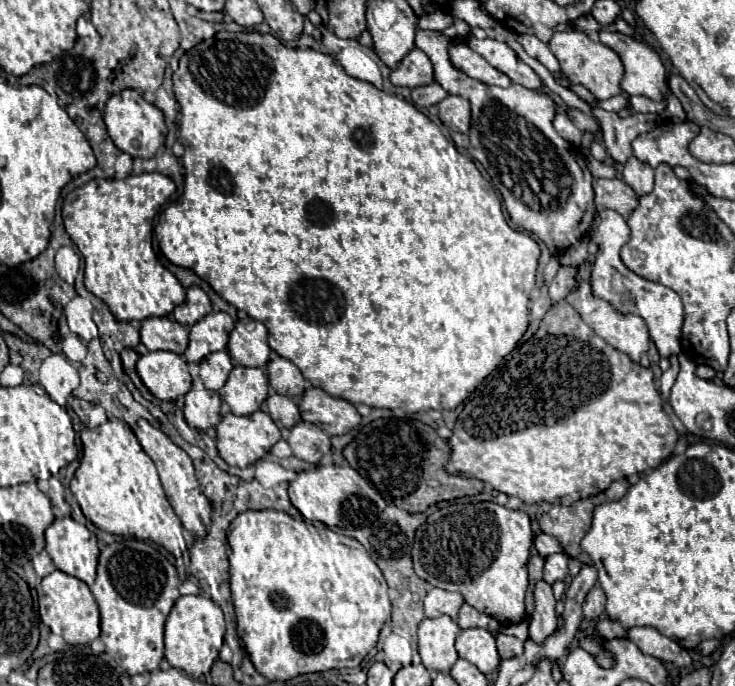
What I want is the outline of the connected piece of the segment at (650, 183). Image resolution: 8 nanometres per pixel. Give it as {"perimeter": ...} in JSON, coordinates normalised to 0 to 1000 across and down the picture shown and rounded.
{"perimeter":[[[857,229],[846,243],[849,264],[865,278],[865,284],[882,284],[890,276],[890,246],[879,238],[871,238],[865,229]]]}

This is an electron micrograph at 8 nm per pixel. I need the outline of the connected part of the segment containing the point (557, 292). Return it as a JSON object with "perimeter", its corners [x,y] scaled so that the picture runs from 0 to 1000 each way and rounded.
{"perimeter":[[[762,389],[759,401],[748,413],[748,436],[751,439],[767,436],[778,424],[778,418],[784,415],[784,401],[786,401],[784,389]]]}

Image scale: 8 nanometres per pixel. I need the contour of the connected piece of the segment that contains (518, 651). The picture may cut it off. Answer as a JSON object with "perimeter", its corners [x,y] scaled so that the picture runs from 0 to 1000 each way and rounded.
{"perimeter":[[[686,923],[675,926],[675,940],[678,940],[678,952],[680,952],[683,961],[694,961],[694,958],[710,955],[710,943],[713,943],[713,937],[707,931],[686,926]]]}

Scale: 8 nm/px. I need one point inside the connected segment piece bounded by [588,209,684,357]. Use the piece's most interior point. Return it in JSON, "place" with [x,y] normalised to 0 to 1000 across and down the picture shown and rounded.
{"place":[831,408]}

